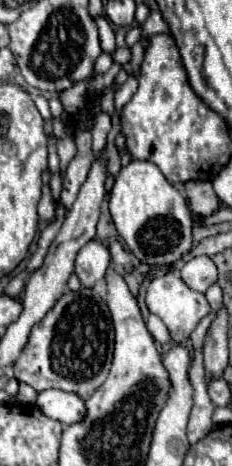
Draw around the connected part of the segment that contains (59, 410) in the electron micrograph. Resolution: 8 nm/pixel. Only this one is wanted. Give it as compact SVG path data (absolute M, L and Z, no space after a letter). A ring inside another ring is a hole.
M63 390L39 392L37 406L45 416L59 420L63 424L79 422L79 420L83 420L83 412L87 412L83 398L75 396L73 392L63 392Z

